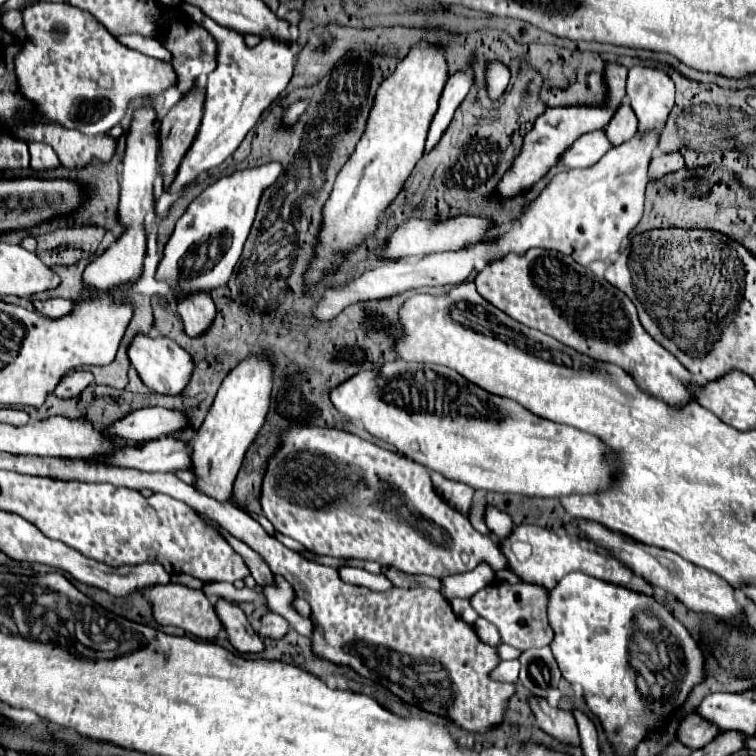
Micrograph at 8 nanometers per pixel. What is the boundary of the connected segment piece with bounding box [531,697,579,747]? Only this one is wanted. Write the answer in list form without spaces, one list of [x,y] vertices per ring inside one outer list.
[[[533,697],[531,699],[531,709],[535,713],[535,719],[539,721],[539,729],[555,737],[557,741],[579,747],[579,733],[577,733],[577,723],[575,717],[569,711],[549,707],[545,699]]]

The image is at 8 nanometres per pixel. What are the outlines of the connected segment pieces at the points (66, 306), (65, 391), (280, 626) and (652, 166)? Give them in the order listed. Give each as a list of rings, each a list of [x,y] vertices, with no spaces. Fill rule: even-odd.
[[[47,299],[47,301],[41,301],[41,303],[35,303],[35,309],[43,317],[57,319],[57,317],[67,315],[73,309],[73,301],[67,301],[67,299]]]
[[[69,371],[61,385],[55,389],[55,395],[61,399],[69,399],[75,397],[77,393],[81,393],[89,383],[93,381],[93,375],[89,371]]]
[[[267,613],[261,617],[261,627],[259,627],[259,635],[263,639],[281,639],[283,633],[287,631],[289,627],[285,625],[285,619],[283,617],[277,617],[275,613]]]
[[[657,153],[649,163],[649,175],[663,177],[665,173],[673,173],[683,167],[685,167],[685,161],[679,153]]]

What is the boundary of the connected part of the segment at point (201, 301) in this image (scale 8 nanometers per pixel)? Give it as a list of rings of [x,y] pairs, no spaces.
[[[195,291],[177,299],[177,313],[181,315],[185,333],[201,335],[215,317],[215,305],[207,291]]]

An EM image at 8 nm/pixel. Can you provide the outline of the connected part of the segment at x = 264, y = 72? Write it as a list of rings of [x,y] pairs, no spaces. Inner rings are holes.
[[[181,3],[179,7],[183,9],[185,17],[205,27],[217,39],[219,65],[209,75],[209,81],[207,81],[205,115],[197,131],[197,137],[191,143],[189,151],[183,155],[177,175],[173,179],[173,185],[165,189],[169,195],[175,195],[175,197],[181,197],[181,193],[189,185],[193,185],[201,173],[207,173],[219,167],[239,147],[243,137],[259,121],[261,113],[279,97],[281,91],[285,91],[293,73],[293,63],[295,63],[295,51],[291,41],[279,41],[269,37],[269,39],[263,39],[257,47],[247,47],[243,43],[243,37],[237,31],[217,25],[199,7],[189,3]]]

